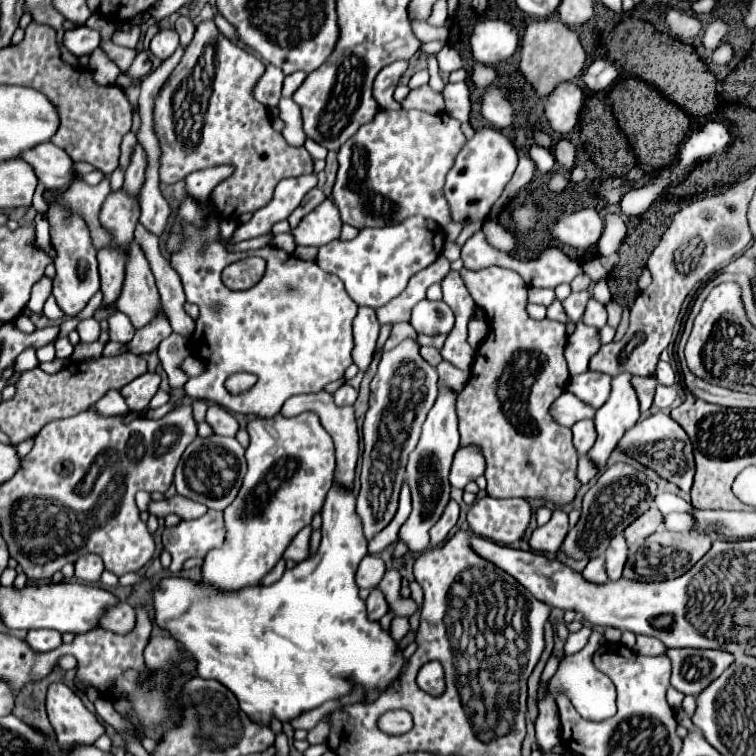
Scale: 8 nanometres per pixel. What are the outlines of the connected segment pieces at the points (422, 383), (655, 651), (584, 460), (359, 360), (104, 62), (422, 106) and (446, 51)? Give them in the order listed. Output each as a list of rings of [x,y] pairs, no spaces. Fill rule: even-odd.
[[[418,346],[416,354],[384,354],[370,390],[370,410],[366,412],[362,428],[362,488],[356,500],[356,514],[362,520],[366,538],[374,538],[396,514],[408,454],[416,448],[426,414],[438,396],[436,368],[420,356]]]
[[[636,636],[634,652],[636,654],[646,654],[646,656],[662,656],[662,654],[666,654],[666,646],[658,638]]]
[[[582,456],[582,458],[578,460],[578,474],[576,474],[578,482],[580,482],[580,484],[588,484],[590,478],[594,478],[596,474],[598,474],[598,468],[588,460],[588,456]]]
[[[358,308],[358,314],[354,318],[354,350],[352,358],[354,364],[366,372],[374,352],[376,352],[376,340],[378,340],[380,324],[376,320],[376,314],[372,308]]]
[[[100,48],[90,54],[88,70],[92,72],[94,80],[98,84],[114,84],[116,76],[120,74],[120,68]]]
[[[420,86],[416,90],[410,90],[410,94],[404,98],[402,108],[406,110],[422,110],[428,114],[442,114],[444,112],[444,98],[442,94],[434,92],[430,86]]]
[[[444,46],[436,56],[439,70],[444,74],[450,74],[452,70],[462,68],[462,58],[452,46]]]

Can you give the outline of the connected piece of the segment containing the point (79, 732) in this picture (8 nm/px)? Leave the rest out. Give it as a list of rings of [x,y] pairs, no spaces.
[[[62,682],[50,684],[46,712],[62,752],[68,752],[78,744],[90,746],[104,734],[104,726],[96,716],[88,712],[82,700]]]

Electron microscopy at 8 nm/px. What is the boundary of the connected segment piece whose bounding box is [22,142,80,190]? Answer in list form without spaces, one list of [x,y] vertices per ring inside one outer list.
[[[52,142],[26,150],[22,158],[34,166],[38,180],[50,190],[66,188],[70,182],[80,180],[80,176],[74,172],[74,160]]]

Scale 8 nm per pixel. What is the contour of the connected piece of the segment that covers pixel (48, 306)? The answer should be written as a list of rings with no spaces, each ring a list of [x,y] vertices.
[[[50,296],[50,298],[46,300],[46,304],[44,304],[44,314],[46,314],[46,318],[50,318],[50,320],[60,320],[60,318],[64,318],[64,312],[62,312],[62,308],[56,304],[54,296]]]

